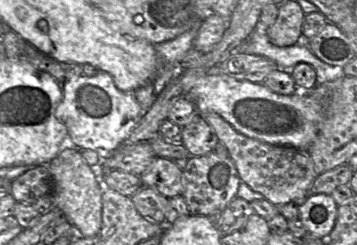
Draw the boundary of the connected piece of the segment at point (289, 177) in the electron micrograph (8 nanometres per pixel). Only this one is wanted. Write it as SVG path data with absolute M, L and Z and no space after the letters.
M214 112L201 114L212 127L228 150L242 182L253 191L262 194L275 206L287 204L295 199L308 196L313 182L318 177L314 162L307 150L261 142L237 132L226 120Z

